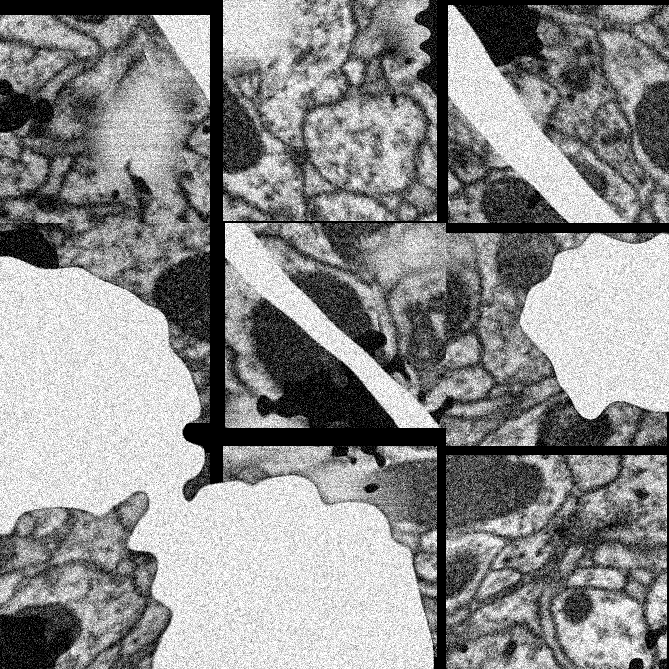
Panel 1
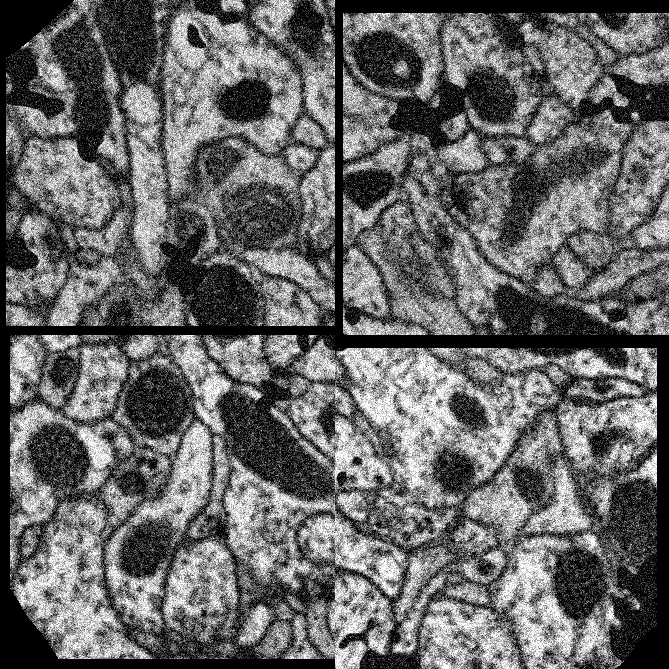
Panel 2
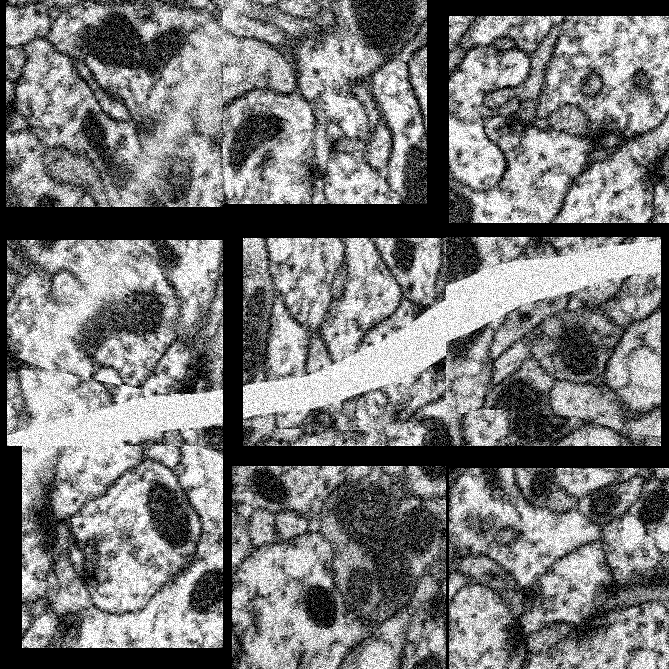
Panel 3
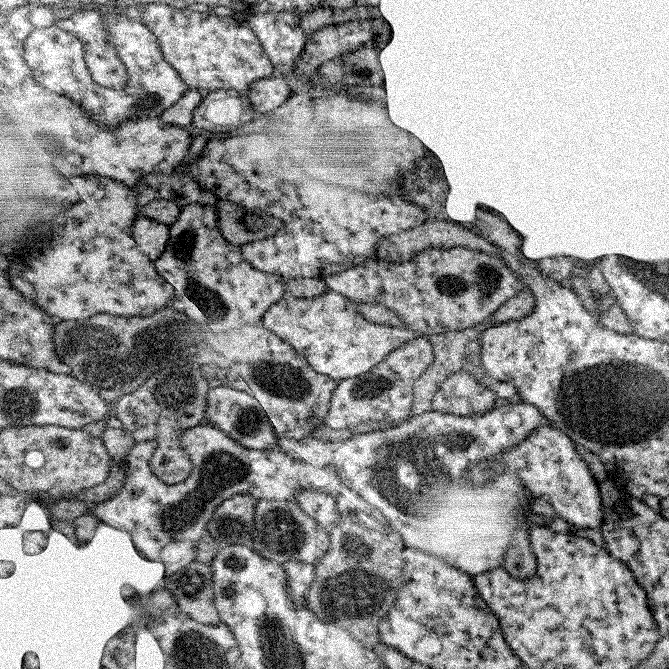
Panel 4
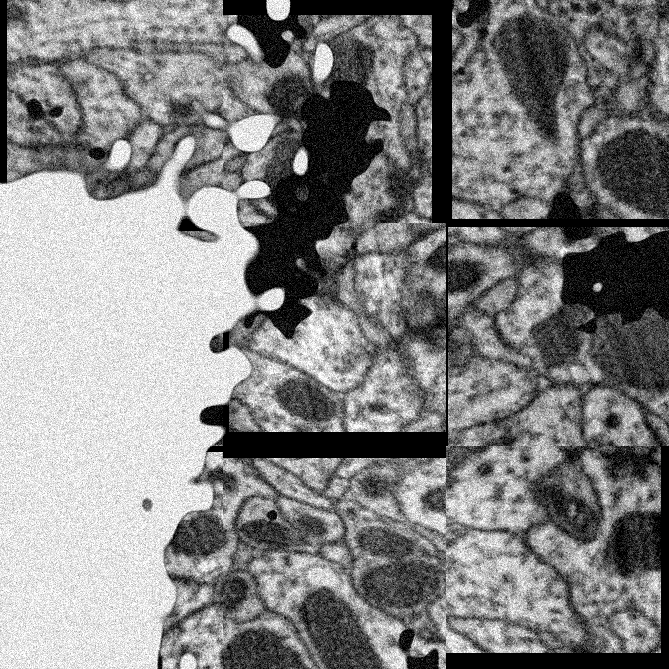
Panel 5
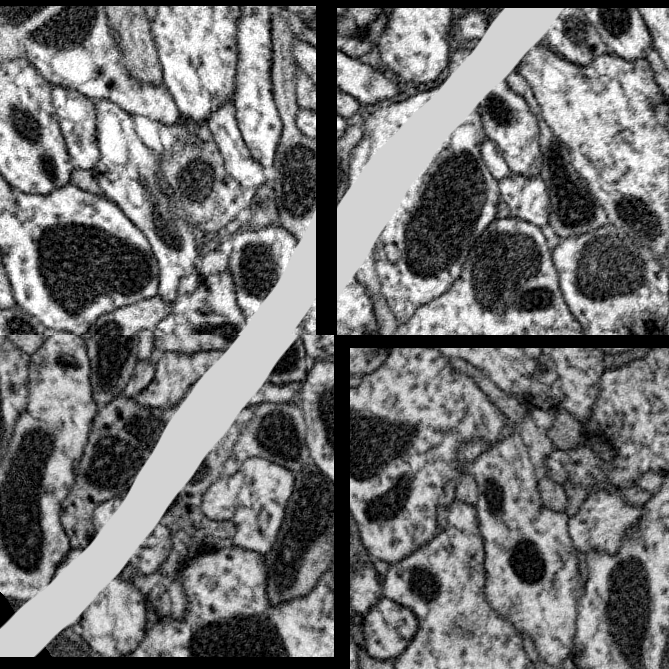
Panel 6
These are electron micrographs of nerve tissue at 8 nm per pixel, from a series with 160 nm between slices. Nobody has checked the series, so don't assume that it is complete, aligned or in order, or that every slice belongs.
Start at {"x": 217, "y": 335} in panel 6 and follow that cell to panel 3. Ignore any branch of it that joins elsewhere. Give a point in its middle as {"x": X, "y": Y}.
{"x": 397, "y": 390}

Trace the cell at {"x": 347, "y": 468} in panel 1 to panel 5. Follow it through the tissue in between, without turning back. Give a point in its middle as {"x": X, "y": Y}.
{"x": 176, "y": 88}

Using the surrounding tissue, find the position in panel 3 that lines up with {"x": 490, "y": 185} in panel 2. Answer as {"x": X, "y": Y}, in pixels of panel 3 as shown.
{"x": 115, "y": 358}

